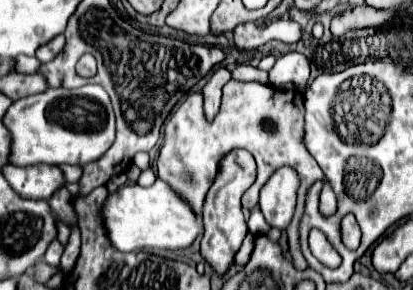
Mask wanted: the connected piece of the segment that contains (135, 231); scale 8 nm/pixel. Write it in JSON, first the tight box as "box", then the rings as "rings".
{"box":[101,179,203,253],"rings":[[[157,179],[151,187],[141,187],[137,183],[119,187],[109,195],[101,213],[109,241],[117,251],[123,253],[139,251],[145,247],[167,251],[187,249],[203,233],[201,217],[191,211],[191,205],[177,191],[171,191],[171,187],[161,179]]]}

